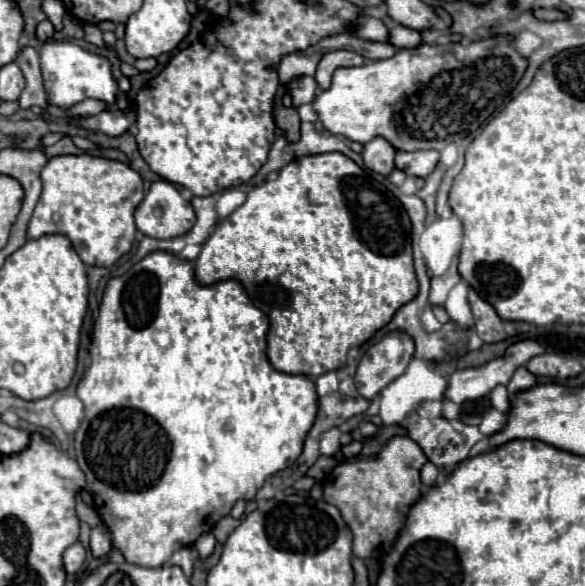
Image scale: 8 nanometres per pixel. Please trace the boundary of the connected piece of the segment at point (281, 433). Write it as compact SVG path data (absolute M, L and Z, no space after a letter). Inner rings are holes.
M152 252L128 274L108 282L100 304L100 316L94 324L94 342L90 348L92 364L76 390L78 398L84 402L86 420L82 420L74 434L74 448L76 462L86 474L86 490L94 498L94 508L110 530L114 546L122 550L130 564L160 568L176 550L192 546L200 534L210 532L220 518L228 516L236 500L252 500L268 476L291 466L300 456L304 438L310 432L318 412L318 394L312 378L302 374L284 374L272 368L264 352L264 337L267 336L269 325L268 318L250 302L240 282L224 280L212 286L200 286L194 278L192 264L168 252Z

